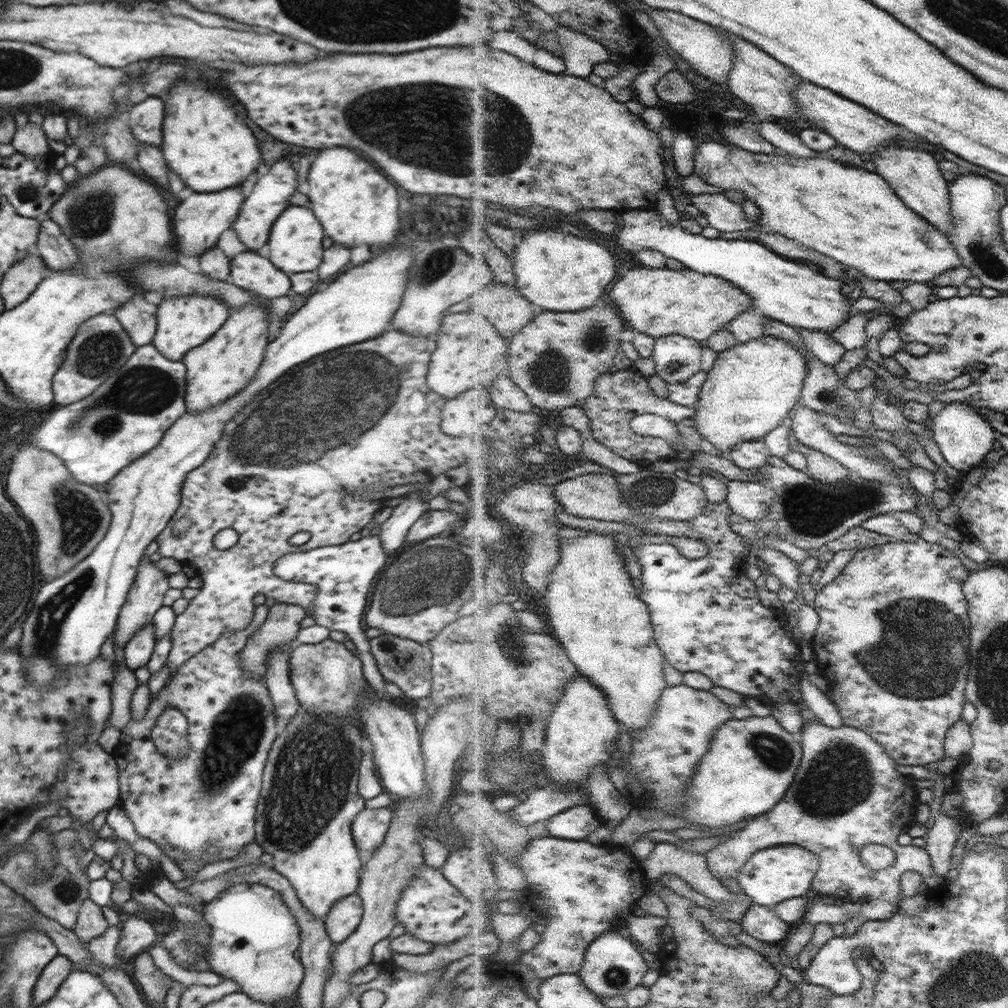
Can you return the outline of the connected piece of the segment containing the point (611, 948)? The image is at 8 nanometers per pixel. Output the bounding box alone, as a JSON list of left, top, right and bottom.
[579,931,650,1003]

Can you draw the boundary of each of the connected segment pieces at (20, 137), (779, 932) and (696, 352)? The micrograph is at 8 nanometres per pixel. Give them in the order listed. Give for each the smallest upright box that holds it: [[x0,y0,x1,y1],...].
[[11,122,51,160],[742,903,796,943],[653,335,704,384]]

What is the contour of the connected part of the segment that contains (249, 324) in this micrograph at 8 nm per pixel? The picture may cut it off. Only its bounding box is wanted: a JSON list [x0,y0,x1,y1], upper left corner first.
[181,304,269,414]

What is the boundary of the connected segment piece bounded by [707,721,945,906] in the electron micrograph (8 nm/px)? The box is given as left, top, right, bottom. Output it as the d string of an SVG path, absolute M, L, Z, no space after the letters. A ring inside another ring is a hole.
M822 721L806 725L803 736L805 756L803 767L799 770L792 792L784 798L784 804L778 804L766 815L752 819L742 832L734 834L734 838L722 842L707 853L709 865L716 878L728 882L728 878L738 879L741 870L750 862L758 851L778 844L799 844L809 848L821 858L821 870L813 882L813 890L822 895L834 895L845 901L867 902L871 899L884 899L897 906L905 901L902 892L903 876L908 871L919 871L923 874L923 882L933 891L940 891L945 883L942 875L936 874L932 866L931 856L927 850L914 845L902 846L900 836L916 825L916 800L914 779L902 774L898 762L886 752L869 732L850 725L838 728L827 726ZM869 844L891 846L898 853L898 862L886 870L870 868L862 858L862 851Z

